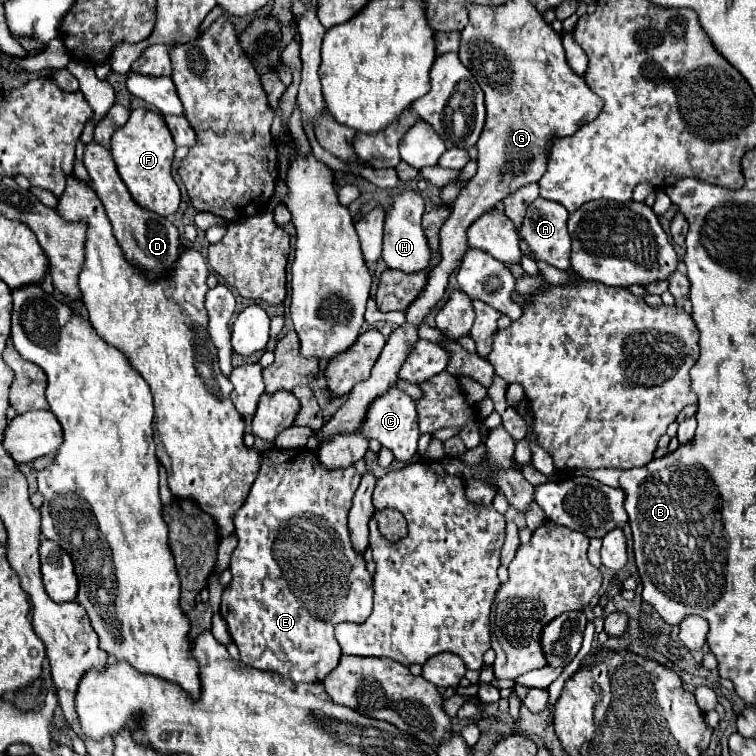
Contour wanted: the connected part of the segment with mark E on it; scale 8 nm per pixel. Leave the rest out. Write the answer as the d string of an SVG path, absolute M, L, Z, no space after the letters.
M306 447L262 453L260 473L246 503L234 515L238 547L230 559L232 583L224 589L220 605L220 615L246 665L280 673L294 683L320 683L342 657L334 637L336 625L344 621L362 625L372 613L372 577L364 557L354 553L348 531L348 511L358 483L360 475L354 467L328 471Z

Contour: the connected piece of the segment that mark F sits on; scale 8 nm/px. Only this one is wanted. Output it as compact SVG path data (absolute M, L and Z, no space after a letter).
M134 109L128 123L118 129L112 137L112 157L116 161L118 173L126 183L132 199L158 215L172 215L180 205L180 189L172 179L172 159L174 159L174 141L170 131L166 129L164 117L156 111Z

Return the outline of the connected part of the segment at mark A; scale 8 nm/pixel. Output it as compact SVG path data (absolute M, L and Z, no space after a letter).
M538 197L528 205L526 217L520 225L520 237L526 241L532 255L538 261L544 261L562 271L570 267L570 235L566 229L566 221L568 221L568 211L562 205L558 205L558 201L548 201Z

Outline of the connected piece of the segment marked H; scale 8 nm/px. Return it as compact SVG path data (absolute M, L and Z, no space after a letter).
M402 191L394 197L392 209L386 213L384 223L384 243L382 243L382 259L390 269L400 269L404 273L418 273L428 269L432 249L422 231L420 219L424 213L424 199L416 191Z

